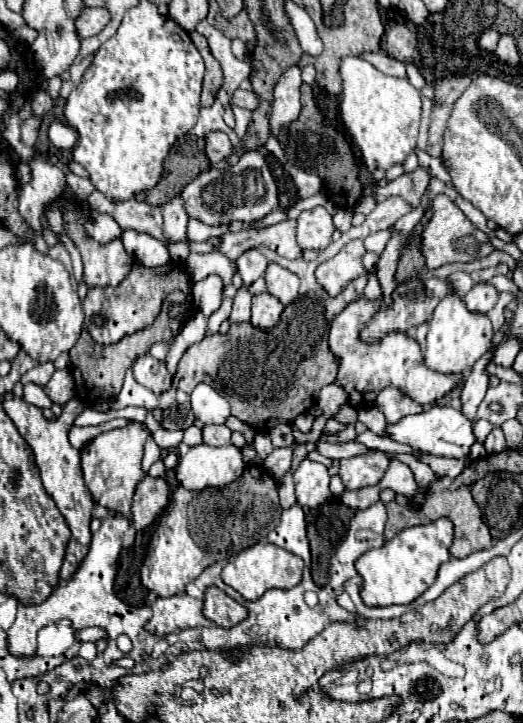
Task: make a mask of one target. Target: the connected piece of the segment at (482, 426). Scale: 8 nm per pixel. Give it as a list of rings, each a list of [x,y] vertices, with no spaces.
[[[479,419],[479,421],[473,423],[473,433],[475,433],[477,441],[481,441],[481,443],[487,439],[487,435],[491,433],[491,429],[493,429],[493,425],[487,419]]]

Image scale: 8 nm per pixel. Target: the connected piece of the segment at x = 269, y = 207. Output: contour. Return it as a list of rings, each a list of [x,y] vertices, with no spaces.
[[[247,151],[235,167],[229,167],[229,171],[221,171],[217,167],[203,171],[181,191],[181,199],[189,217],[213,227],[229,225],[231,221],[255,221],[255,217],[259,221],[279,205],[277,185],[261,151]]]

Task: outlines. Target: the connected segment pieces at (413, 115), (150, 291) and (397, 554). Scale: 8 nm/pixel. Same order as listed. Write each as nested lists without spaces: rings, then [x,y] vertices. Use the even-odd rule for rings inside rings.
[[[347,57],[341,63],[343,97],[341,119],[353,141],[359,145],[369,171],[389,169],[403,163],[417,145],[417,129],[421,119],[421,93],[407,81],[383,75],[361,57]]]
[[[135,265],[119,287],[89,289],[89,293],[83,301],[85,329],[97,343],[111,345],[111,343],[117,343],[123,335],[131,335],[135,331],[149,327],[161,311],[161,301],[169,293],[169,283],[177,283],[177,289],[191,293],[191,279],[183,271],[185,271],[183,267],[177,269],[175,265],[163,265],[163,267],[155,267],[155,269]],[[181,275],[185,275],[185,279]]]
[[[441,517],[429,525],[407,527],[399,531],[391,541],[379,549],[371,549],[357,559],[357,571],[363,577],[361,599],[369,607],[385,605],[407,605],[415,601],[423,591],[427,591],[441,567],[449,561],[449,547],[453,541],[453,523]]]

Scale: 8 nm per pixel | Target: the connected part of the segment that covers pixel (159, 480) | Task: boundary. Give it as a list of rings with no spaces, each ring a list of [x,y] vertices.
[[[145,477],[133,497],[133,521],[135,529],[149,527],[169,504],[169,487],[163,477]]]

